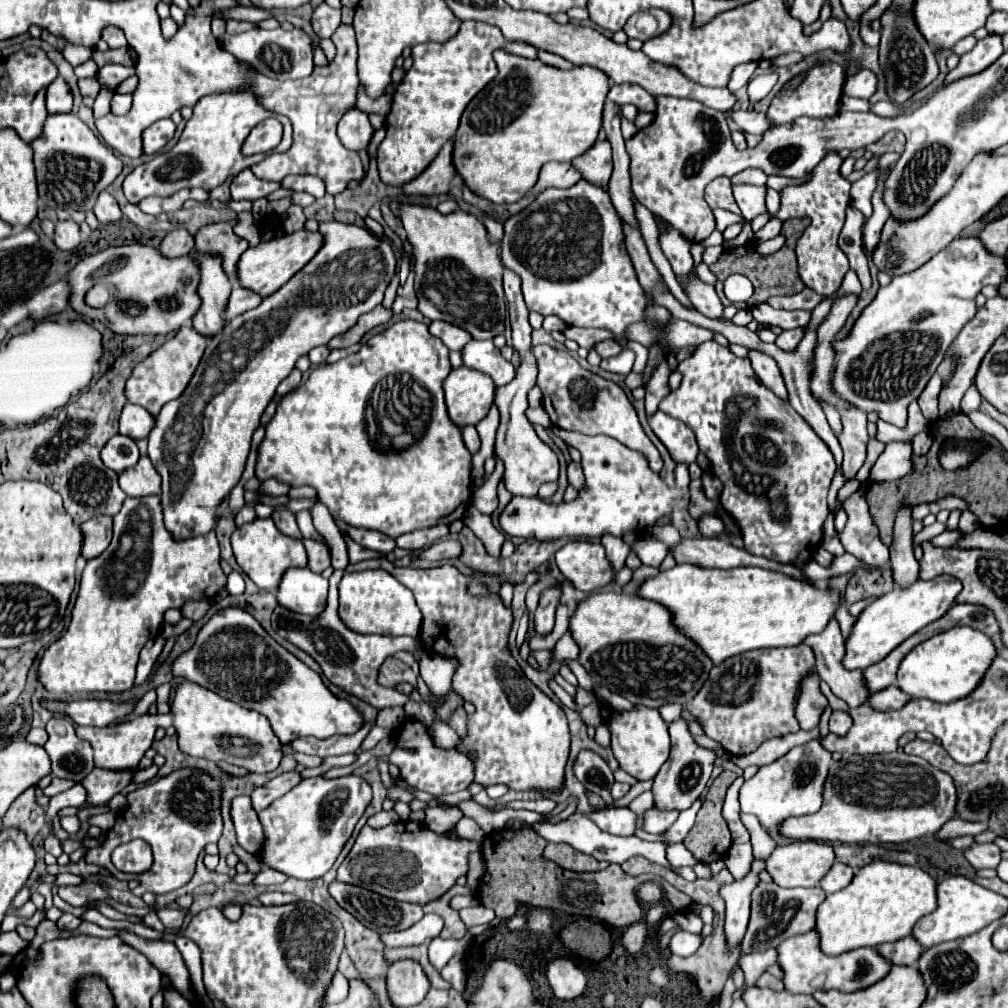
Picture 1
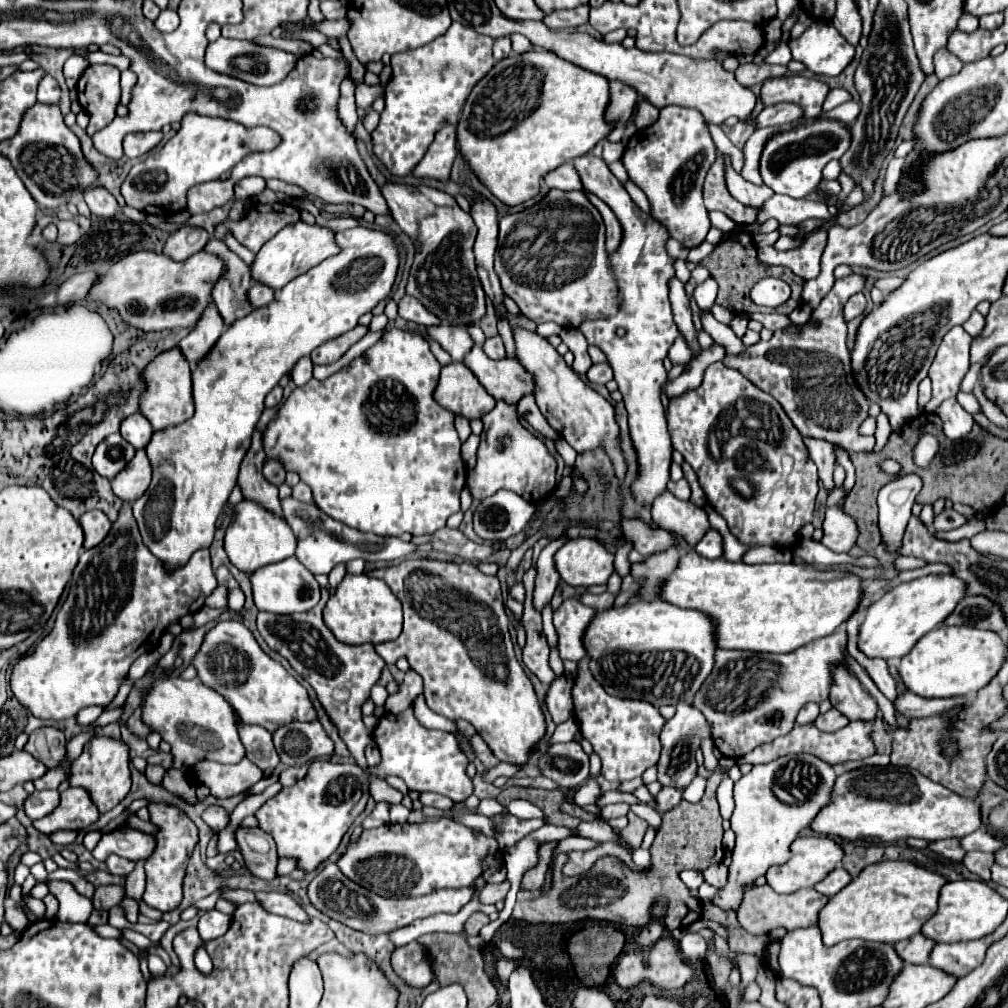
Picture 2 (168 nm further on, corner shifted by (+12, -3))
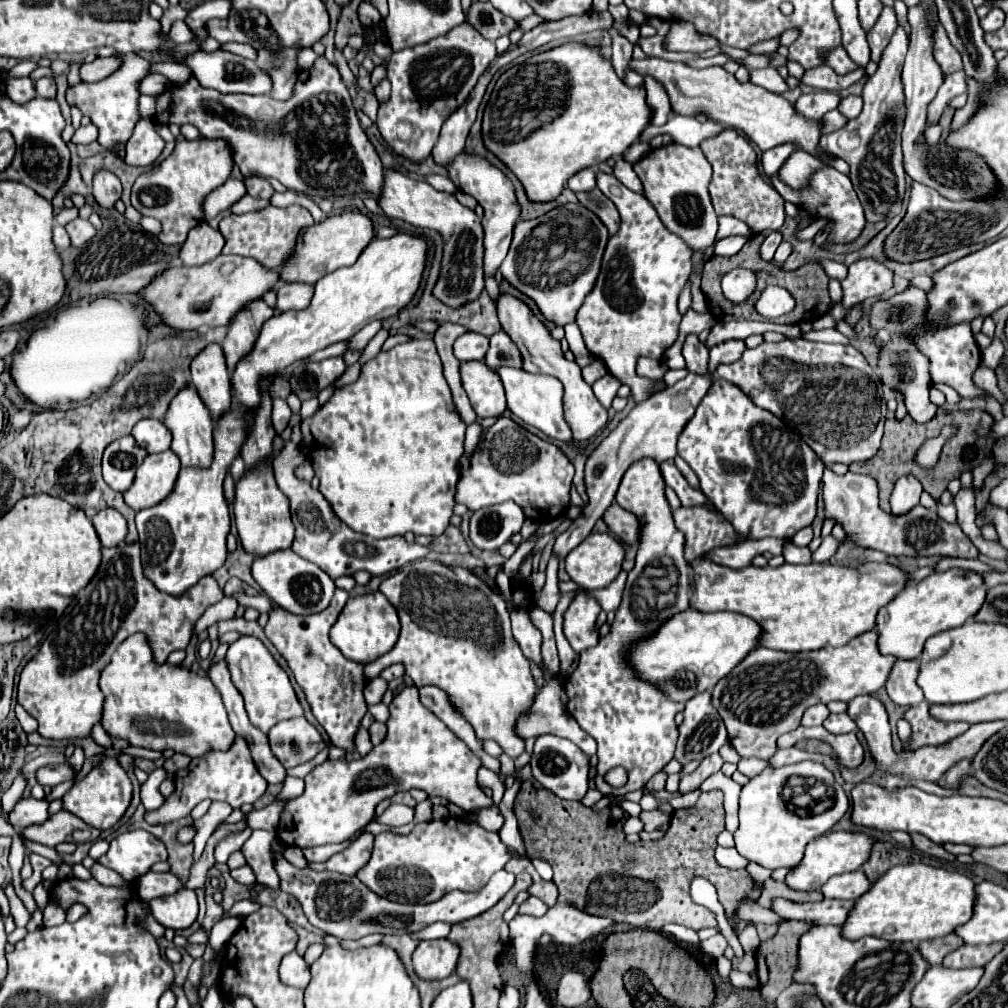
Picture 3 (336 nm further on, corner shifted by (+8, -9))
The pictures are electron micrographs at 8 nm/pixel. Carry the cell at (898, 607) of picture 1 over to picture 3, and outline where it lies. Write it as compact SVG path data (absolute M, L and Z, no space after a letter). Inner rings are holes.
M966 570L934 572L922 582L904 588L892 602L888 602L876 616L878 650L902 660L916 660L924 642L944 630L952 630L970 620L982 606L986 596L984 582L978 574Z

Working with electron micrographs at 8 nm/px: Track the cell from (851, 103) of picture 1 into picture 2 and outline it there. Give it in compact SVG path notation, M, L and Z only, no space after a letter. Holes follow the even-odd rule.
M842 88L830 90L828 96L826 96L826 102L824 102L824 110L832 110L832 108L836 108L836 106L848 102L848 100L852 100L850 92L846 92L846 90L842 90Z

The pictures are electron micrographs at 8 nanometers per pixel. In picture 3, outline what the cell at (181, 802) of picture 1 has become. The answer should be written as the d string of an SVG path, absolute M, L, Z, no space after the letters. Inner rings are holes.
M180 888L178 892L162 896L160 900L162 902L150 900L150 910L162 926L182 930L188 928L198 916L198 902L194 890Z

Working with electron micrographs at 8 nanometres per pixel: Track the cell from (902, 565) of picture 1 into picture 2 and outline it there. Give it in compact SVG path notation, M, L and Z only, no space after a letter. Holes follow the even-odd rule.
M918 474L898 476L888 482L878 494L880 508L880 534L886 550L898 550L904 528L912 516L912 506L922 488Z

